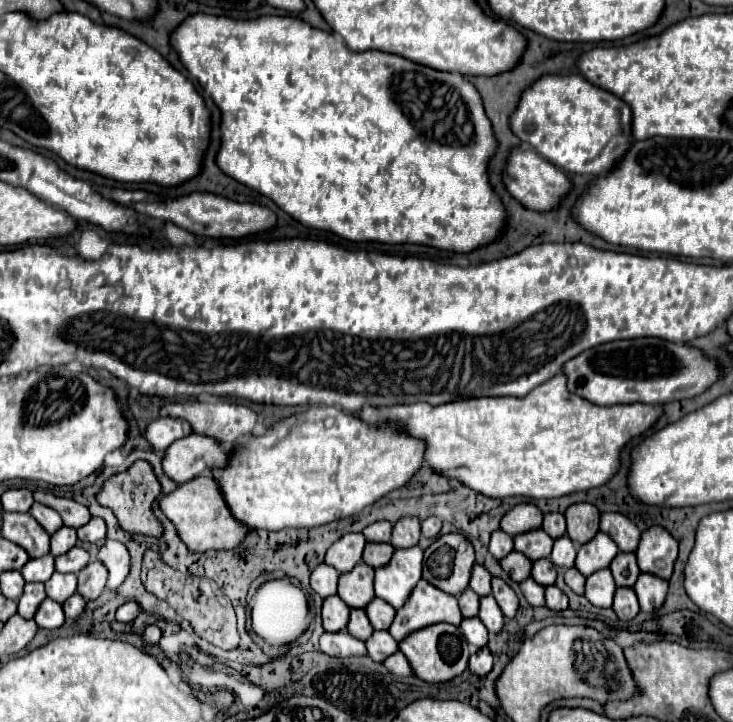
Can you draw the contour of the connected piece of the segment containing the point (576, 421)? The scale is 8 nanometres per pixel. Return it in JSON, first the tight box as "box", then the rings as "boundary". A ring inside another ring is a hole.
{"box":[359,373,663,499],"boundary":[[[565,373],[555,375],[541,387],[535,387],[525,397],[481,397],[481,399],[465,399],[453,401],[445,405],[431,407],[429,403],[417,405],[401,405],[401,407],[385,407],[383,411],[373,411],[373,407],[365,407],[359,417],[367,423],[395,419],[401,421],[403,427],[421,439],[427,439],[425,463],[443,473],[449,479],[459,479],[463,485],[493,497],[533,497],[533,499],[551,499],[563,497],[575,491],[587,491],[593,487],[601,487],[611,481],[621,469],[621,449],[633,439],[649,431],[657,419],[663,415],[663,405],[611,405],[601,407],[593,405],[579,395],[573,395],[567,389]]]}

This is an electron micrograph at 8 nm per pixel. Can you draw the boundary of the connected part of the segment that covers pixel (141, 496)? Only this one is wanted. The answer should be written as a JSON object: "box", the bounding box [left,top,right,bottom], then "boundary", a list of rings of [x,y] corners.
{"box":[97,461,163,537],"boundary":[[[137,461],[131,469],[113,475],[97,495],[97,501],[105,507],[109,507],[115,517],[119,519],[119,525],[129,531],[129,533],[141,533],[149,537],[161,537],[163,535],[163,525],[161,521],[153,515],[153,501],[161,495],[161,483],[153,471],[153,467],[147,461]]]}

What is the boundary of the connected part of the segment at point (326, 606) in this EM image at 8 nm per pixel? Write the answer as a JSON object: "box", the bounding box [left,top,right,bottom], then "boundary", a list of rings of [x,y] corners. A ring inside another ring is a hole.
{"box":[321,595,349,631],"boundary":[[[333,595],[329,599],[323,599],[321,617],[323,617],[325,631],[341,631],[347,627],[349,607],[345,607],[345,603],[341,603],[337,595]]]}

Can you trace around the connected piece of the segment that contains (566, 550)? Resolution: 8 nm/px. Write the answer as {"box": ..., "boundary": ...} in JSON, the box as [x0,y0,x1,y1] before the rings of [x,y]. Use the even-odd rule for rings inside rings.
{"box":[551,535,577,567],"boundary":[[[563,535],[561,539],[555,539],[555,545],[553,545],[553,551],[551,551],[551,561],[557,565],[557,567],[573,567],[575,563],[575,555],[577,555],[577,549],[575,549],[575,543]]]}

